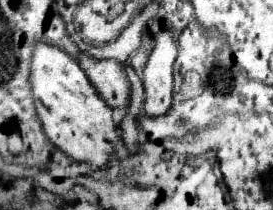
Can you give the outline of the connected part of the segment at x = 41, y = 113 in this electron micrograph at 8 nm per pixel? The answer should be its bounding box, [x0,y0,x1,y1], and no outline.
[29,41,121,167]

